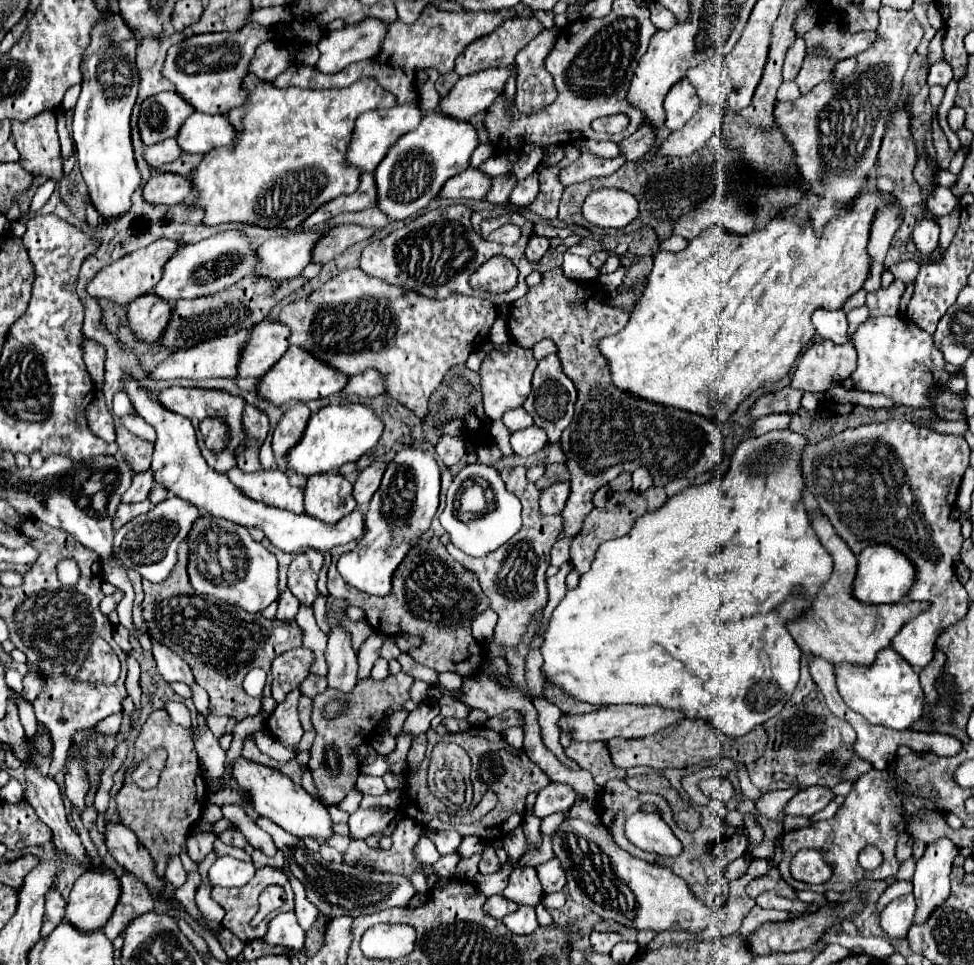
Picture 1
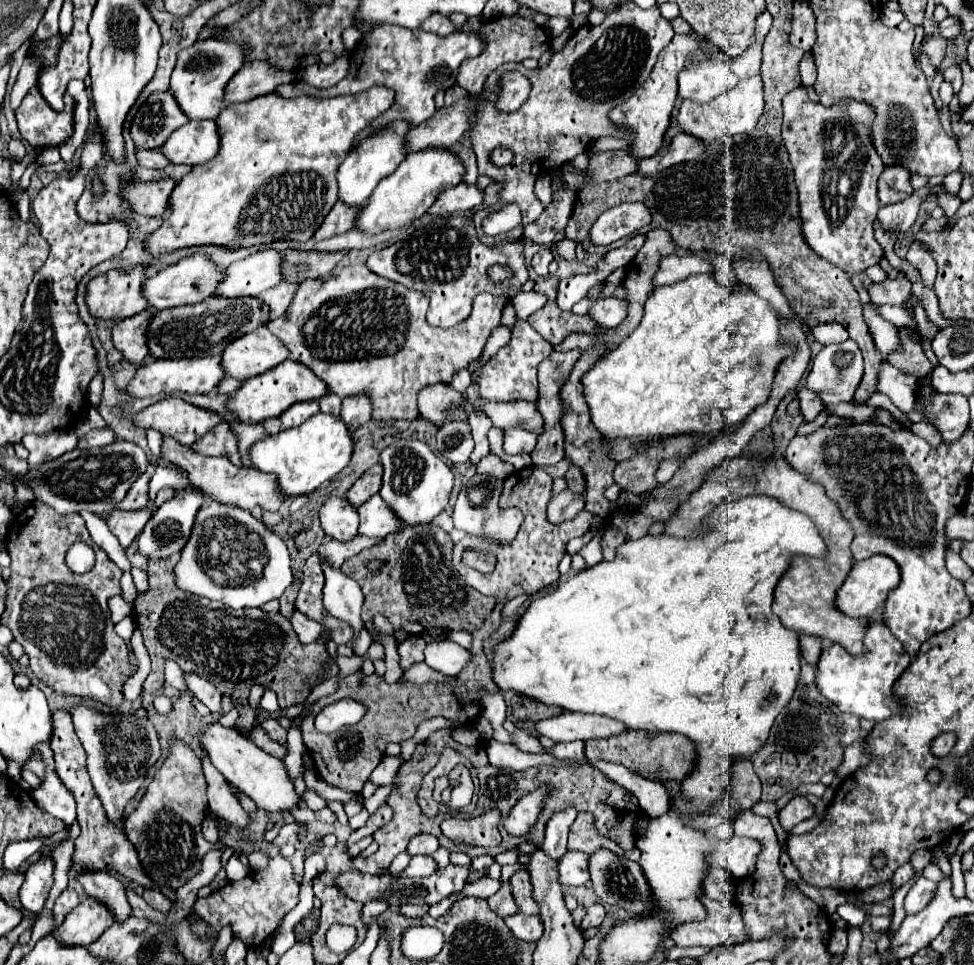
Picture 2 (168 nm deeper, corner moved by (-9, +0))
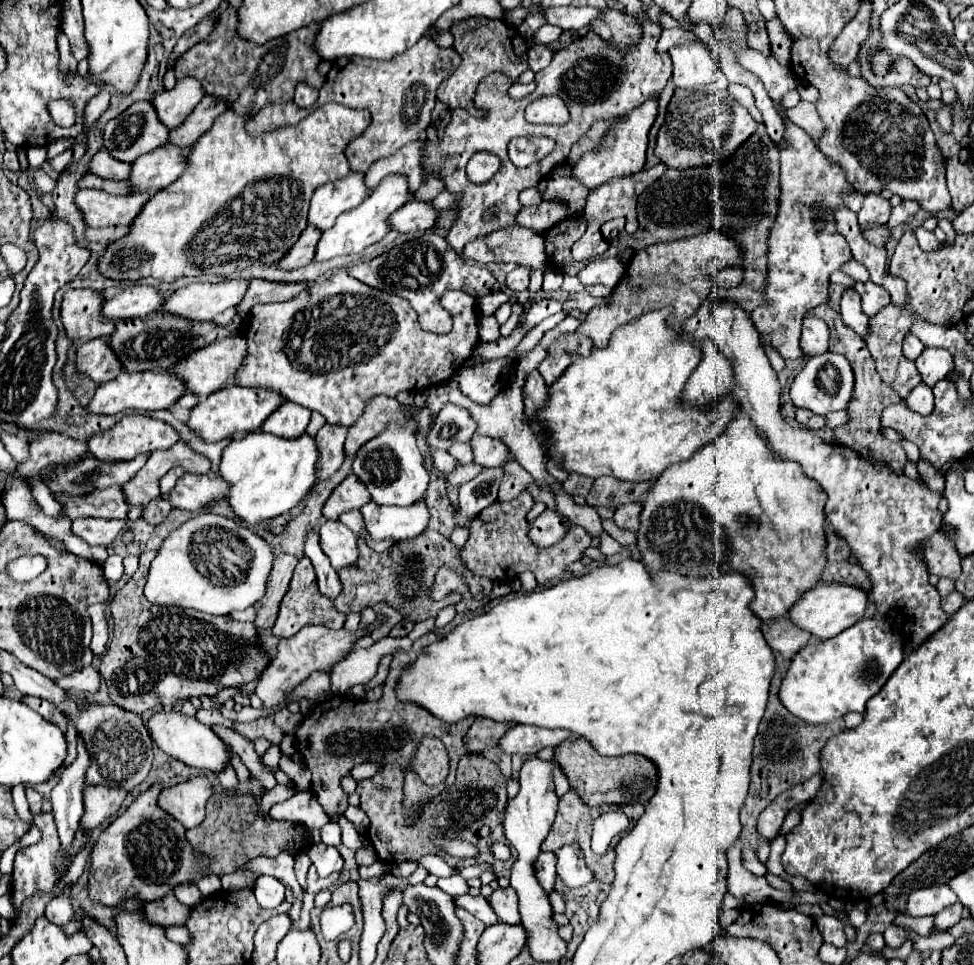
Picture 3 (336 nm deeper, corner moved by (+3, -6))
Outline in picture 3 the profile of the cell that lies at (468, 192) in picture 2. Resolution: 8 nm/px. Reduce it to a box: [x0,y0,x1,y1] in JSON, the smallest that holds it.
[386,200,438,234]

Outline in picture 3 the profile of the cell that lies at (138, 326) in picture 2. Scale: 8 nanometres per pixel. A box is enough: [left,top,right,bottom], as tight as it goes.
[76,340,122,384]

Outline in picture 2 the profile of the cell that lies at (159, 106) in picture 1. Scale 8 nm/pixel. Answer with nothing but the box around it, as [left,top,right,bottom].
[130,92,186,148]

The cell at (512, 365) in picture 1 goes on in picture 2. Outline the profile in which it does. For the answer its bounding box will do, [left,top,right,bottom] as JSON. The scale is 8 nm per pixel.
[480,320,550,402]

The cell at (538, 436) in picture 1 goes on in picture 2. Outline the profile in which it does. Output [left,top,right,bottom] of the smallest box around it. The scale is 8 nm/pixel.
[504,428,538,454]

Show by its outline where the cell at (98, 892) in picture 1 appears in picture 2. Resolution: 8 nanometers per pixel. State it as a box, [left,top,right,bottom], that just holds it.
[54,898,114,946]

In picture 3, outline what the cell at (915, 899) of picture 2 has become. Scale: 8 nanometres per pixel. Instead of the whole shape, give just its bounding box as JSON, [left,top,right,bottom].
[906,884,958,916]

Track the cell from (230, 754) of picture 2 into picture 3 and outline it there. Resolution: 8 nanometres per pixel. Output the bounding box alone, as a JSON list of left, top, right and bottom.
[146,712,230,772]

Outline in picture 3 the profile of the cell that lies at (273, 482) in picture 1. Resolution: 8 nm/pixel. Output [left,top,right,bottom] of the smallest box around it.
[168,474,228,510]

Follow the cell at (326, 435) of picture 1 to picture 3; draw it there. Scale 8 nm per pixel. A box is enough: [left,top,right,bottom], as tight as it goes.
[220,432,318,526]

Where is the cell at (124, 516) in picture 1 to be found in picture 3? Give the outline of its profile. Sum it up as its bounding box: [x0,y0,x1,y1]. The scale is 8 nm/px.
[72,518,126,546]

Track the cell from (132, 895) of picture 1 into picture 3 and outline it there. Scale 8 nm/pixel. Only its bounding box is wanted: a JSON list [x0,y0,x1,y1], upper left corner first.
[144,892,192,928]

